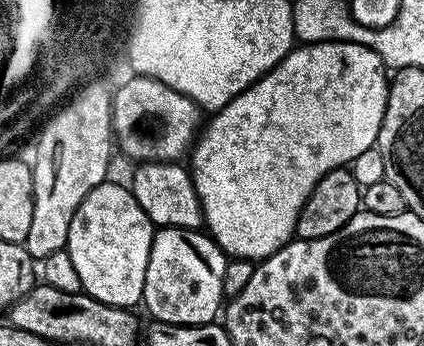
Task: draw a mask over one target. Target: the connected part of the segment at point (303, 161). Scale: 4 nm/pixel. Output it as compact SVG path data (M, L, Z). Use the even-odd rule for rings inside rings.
M306 43L294 46L289 55L275 69L267 72L259 81L252 83L247 90L239 93L223 109L219 109L200 128L199 134L191 148L191 174L193 184L197 190L197 196L201 202L201 218L204 230L216 243L221 246L226 256L235 259L248 259L260 261L273 255L280 247L285 246L294 238L297 230L297 218L315 185L328 171L334 171L336 167L345 167L352 164L361 153L376 148L379 129L383 125L383 113L387 109L387 97L389 96L390 76L387 74L385 62L371 50L358 43Z

